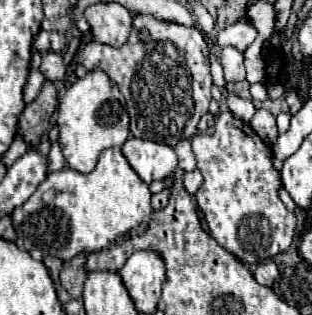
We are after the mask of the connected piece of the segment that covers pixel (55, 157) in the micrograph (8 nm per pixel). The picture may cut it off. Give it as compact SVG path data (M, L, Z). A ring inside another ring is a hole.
M54 142L52 148L50 148L50 154L48 154L48 172L58 172L66 166L64 158L62 158L62 150L60 150L60 144Z

